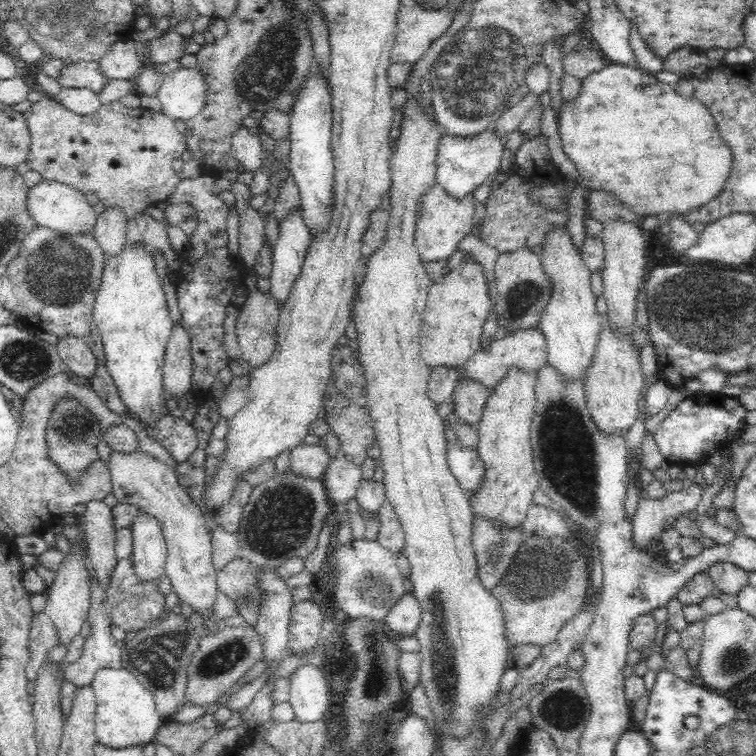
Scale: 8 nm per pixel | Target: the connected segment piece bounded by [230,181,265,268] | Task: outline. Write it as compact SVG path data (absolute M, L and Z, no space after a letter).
M234 182L230 189L236 196L235 204L239 214L239 253L245 266L252 268L258 252L264 246L265 233L263 218L249 206L250 192L244 182Z

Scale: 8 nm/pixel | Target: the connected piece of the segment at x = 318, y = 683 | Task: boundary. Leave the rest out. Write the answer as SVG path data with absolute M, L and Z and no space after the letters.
M300 666L292 676L288 701L294 710L294 719L298 722L316 722L325 718L333 707L323 668Z

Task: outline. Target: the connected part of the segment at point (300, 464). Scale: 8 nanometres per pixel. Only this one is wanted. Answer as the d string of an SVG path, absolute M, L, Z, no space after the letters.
M302 444L289 452L289 470L304 478L322 479L330 459L322 444Z

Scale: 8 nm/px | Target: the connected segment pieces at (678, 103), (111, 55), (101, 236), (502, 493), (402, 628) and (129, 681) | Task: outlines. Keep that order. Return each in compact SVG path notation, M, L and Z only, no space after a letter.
M607 62L607 66L600 72L594 72L581 80L580 95L572 100L562 99L560 112L557 114L556 123L558 134L562 143L564 154L574 162L580 175L588 180L590 190L606 190L615 194L628 208L636 212L643 218L647 215L657 214L664 217L668 213L680 213L683 216L690 210L701 204L706 204L713 199L720 190L723 190L726 180L728 180L729 168L732 162L732 153L722 142L712 114L696 99L688 99L676 93L670 85L660 83L653 74L642 69L626 67L620 64Z
M130 39L116 42L98 62L108 80L130 80L136 78L144 66L140 55L135 42Z
M106 208L97 216L94 236L105 256L120 256L125 248L127 218L119 208Z
M510 365L504 376L491 388L482 418L475 430L476 447L480 459L486 465L486 474L482 488L469 498L472 514L484 515L489 520L498 520L503 524L512 525L513 528L524 522L533 503L532 494L539 487L531 447L532 416L536 404L536 393L534 393L536 376L538 376L536 369L524 371L516 365Z
M406 590L384 619L390 632L414 634L420 617L420 602L414 597L413 592Z
M100 668L90 681L95 694L95 737L97 744L126 749L154 741L158 727L165 723L157 712L153 694L123 668Z

